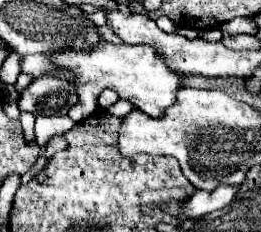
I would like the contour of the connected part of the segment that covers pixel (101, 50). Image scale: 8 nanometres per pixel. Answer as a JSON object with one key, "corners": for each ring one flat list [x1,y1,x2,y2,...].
{"corners":[[101,43,89,53,55,53,49,57,55,65,67,67,75,75,79,75,77,95,79,101,75,107,71,107,69,117,75,123,85,121,89,115,93,115,99,93,107,87,113,89,121,99,131,101,137,109,147,113,149,117,161,117,173,101,177,101,177,91,185,85,185,77,181,73,175,73,169,69,167,59,159,55,149,45,113,45,113,43]]}

